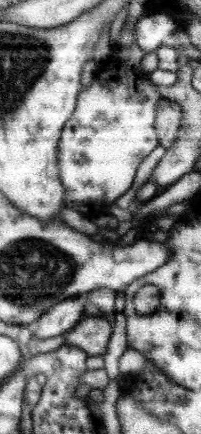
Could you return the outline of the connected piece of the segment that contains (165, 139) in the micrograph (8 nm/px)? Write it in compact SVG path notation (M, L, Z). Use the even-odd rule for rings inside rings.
M162 98L157 103L156 130L160 144L170 149L179 139L179 129L183 119L183 109L179 103Z

